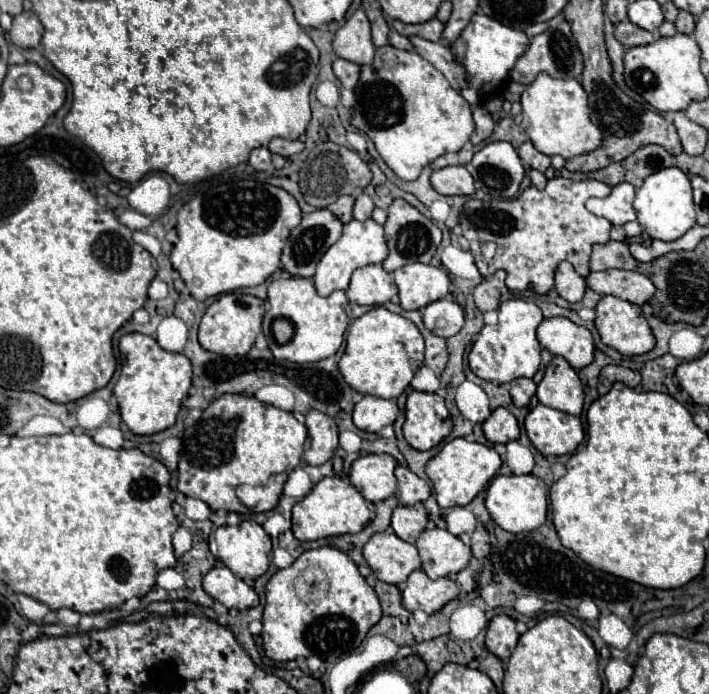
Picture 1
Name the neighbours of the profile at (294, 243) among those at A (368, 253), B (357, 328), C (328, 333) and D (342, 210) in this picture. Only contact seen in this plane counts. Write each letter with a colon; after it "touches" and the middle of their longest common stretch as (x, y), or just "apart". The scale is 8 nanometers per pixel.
A: touches (327, 249)
B: apart
C: touches (300, 276)
D: touches (336, 215)

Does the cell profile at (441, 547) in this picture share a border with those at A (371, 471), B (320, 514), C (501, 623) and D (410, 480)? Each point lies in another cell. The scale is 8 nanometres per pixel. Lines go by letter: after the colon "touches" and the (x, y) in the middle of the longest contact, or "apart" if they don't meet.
A: apart
B: apart
C: apart
D: apart

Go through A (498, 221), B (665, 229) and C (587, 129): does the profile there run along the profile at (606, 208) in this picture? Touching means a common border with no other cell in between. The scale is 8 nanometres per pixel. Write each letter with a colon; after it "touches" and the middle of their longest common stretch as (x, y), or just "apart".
A: touches (595, 213)
B: touches (632, 205)
C: apart

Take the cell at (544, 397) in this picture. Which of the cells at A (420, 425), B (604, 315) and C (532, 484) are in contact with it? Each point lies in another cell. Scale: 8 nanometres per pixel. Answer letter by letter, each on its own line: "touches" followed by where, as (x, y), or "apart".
A: apart
B: apart
C: apart

